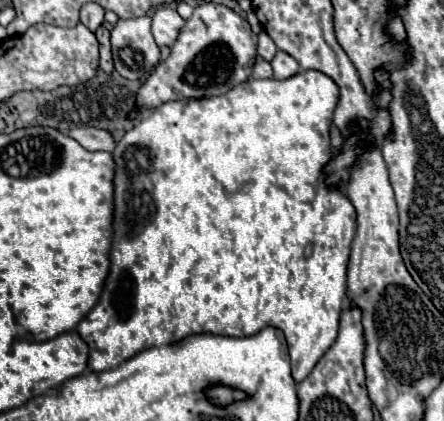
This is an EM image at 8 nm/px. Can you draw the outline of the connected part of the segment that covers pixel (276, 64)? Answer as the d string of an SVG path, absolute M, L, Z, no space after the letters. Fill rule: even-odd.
M278 51L274 55L274 59L272 59L272 69L274 69L274 77L276 79L286 79L286 77L294 75L300 67L298 67L298 63L296 63L294 57L290 57L284 51Z

